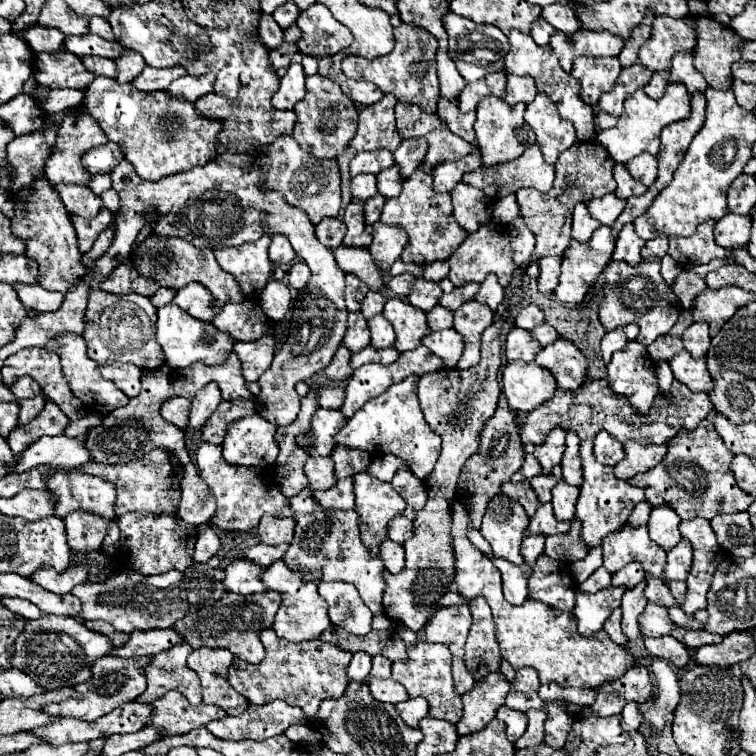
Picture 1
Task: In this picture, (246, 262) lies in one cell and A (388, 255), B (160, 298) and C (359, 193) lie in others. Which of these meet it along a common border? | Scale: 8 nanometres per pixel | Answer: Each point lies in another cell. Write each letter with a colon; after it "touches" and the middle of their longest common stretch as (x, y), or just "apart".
A: apart
B: apart
C: apart

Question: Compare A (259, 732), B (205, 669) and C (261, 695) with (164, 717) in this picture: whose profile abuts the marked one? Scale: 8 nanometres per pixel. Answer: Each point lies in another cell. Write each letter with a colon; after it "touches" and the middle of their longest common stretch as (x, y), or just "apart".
A: touches (215, 718)
B: touches (215, 705)
C: apart

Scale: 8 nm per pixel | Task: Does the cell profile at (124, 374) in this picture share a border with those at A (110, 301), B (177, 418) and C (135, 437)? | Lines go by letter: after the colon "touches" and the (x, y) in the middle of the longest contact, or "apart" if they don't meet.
A: touches (121, 361)
B: apart
C: touches (140, 381)

